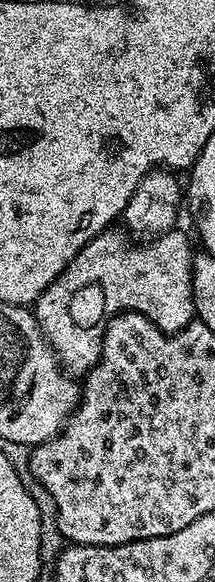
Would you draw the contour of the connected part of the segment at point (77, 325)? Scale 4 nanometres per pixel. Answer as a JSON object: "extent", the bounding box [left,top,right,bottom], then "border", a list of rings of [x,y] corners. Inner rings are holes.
{"extent":[35,226,195,374],"border":[[[110,226],[91,238],[35,301],[41,333],[57,353],[57,359],[73,374],[88,373],[97,365],[105,323],[118,312],[141,312],[167,333],[183,330],[195,320],[194,257],[189,252],[188,238],[180,230],[174,230],[148,242],[132,244],[130,233],[118,228]]]}

